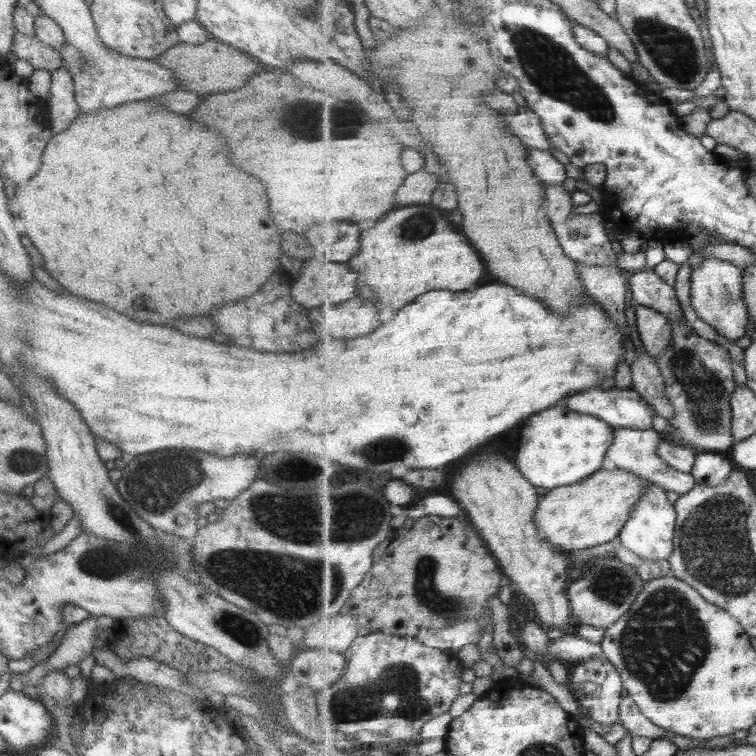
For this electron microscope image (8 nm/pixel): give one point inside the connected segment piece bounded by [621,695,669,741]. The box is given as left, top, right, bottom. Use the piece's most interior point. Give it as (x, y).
(632, 717)

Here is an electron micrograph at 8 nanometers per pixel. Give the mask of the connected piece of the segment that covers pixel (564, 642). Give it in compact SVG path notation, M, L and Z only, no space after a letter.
M565 634L560 639L552 640L548 652L554 658L580 661L581 663L596 657L596 655L605 655L602 644L594 644L594 642L582 638L579 634Z

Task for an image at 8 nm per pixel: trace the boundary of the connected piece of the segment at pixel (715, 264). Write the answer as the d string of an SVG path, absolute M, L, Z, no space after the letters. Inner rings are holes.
M718 258L704 259L703 265L692 272L692 306L702 321L711 325L734 344L738 338L748 335L750 313L745 294L745 270L732 262Z

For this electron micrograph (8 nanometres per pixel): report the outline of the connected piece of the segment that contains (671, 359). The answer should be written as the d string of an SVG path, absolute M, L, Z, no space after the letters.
M686 321L670 322L674 328L674 344L668 352L656 357L656 363L666 376L667 397L676 411L676 416L668 419L672 431L664 434L663 440L678 447L692 447L698 452L720 452L733 448L736 438L732 397L737 390L732 366L734 359L727 348L699 336Z

